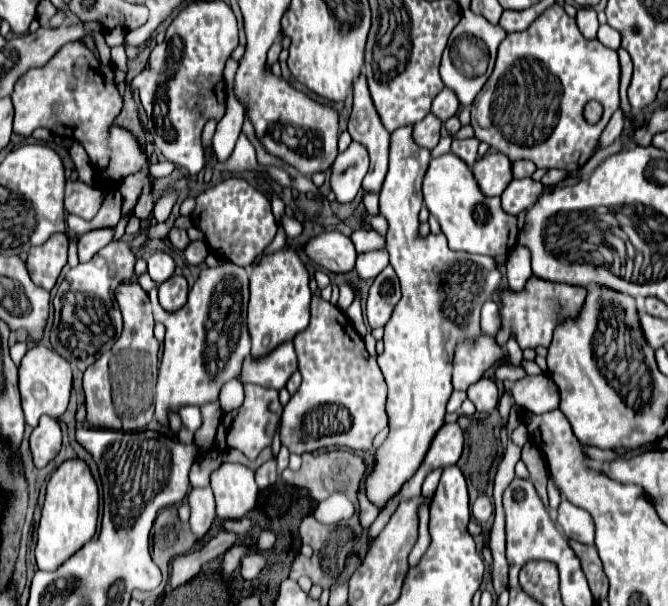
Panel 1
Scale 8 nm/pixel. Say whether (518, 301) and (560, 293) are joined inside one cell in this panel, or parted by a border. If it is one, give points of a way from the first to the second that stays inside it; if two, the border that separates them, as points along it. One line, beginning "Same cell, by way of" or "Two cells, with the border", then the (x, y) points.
Same cell, by way of (541, 303)

